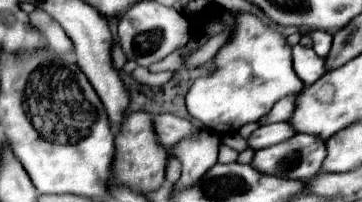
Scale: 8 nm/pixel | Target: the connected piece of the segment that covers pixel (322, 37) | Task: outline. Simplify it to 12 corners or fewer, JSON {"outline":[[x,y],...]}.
{"outline":[[313,30],[304,33],[312,38],[318,56],[328,56],[332,34]]}

